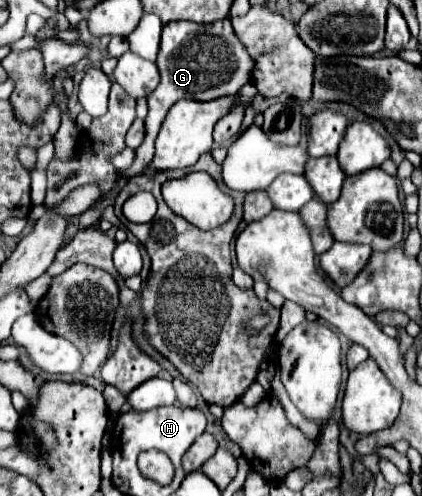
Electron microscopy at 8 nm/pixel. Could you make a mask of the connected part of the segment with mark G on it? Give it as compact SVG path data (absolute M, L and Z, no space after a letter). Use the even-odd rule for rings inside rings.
M221 19L209 25L193 21L173 21L163 27L157 67L161 73L161 83L147 97L149 115L145 119L145 129L147 129L145 143L137 149L137 159L133 167L123 173L123 177L137 175L153 159L155 137L173 103L177 103L179 99L213 101L225 95L235 95L245 83L249 83L249 71L253 71L253 59L249 59L249 53L245 51L235 31L231 29L229 19Z

